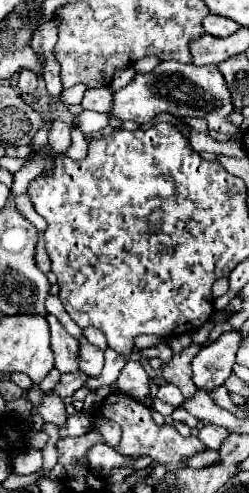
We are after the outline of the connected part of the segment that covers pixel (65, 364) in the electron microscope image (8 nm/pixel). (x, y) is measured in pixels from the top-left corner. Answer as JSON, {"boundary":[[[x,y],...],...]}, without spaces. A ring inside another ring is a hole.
{"boundary":[[[47,314],[47,322],[51,328],[51,348],[55,352],[55,368],[59,372],[79,370],[79,364],[77,364],[79,344],[77,344],[77,340],[71,338],[71,334],[67,334],[67,330],[63,328],[63,324],[59,322],[57,316]]]}

